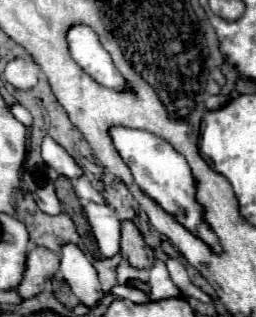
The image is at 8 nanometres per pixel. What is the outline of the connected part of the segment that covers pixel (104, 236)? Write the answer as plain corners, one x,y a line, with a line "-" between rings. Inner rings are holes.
87,202
83,210
85,210
85,216
91,224
91,230
93,230
93,236
97,240
97,246
99,246
101,254
107,256
107,258
119,254
119,228
121,228
121,222
115,216
113,208
107,206
107,204

